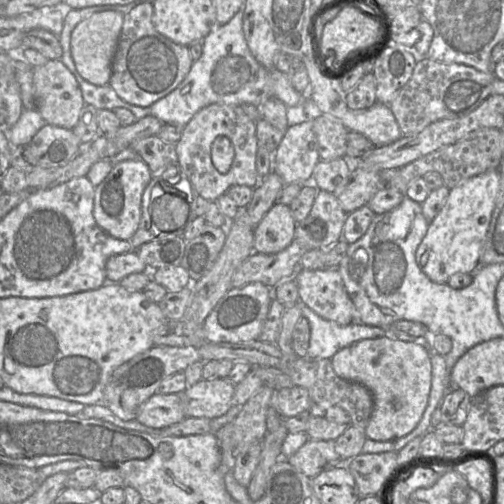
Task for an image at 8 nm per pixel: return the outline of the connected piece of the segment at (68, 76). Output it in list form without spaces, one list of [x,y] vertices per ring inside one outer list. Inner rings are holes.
[[[48,60],[45,65],[34,68],[33,84],[35,108],[46,123],[73,130],[85,102],[80,86],[70,70],[61,60]]]

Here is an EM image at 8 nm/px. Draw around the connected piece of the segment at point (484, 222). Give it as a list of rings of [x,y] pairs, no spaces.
[[[495,169],[450,190],[444,207],[429,224],[415,253],[418,267],[432,282],[448,284],[452,275],[471,274],[478,268],[499,189],[500,172]]]

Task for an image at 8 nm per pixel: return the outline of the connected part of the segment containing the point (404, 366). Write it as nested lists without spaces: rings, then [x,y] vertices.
[[[384,336],[360,340],[339,350],[330,360],[340,378],[360,383],[372,393],[374,408],[365,428],[368,439],[394,440],[416,428],[427,407],[431,390],[432,365],[426,348]]]

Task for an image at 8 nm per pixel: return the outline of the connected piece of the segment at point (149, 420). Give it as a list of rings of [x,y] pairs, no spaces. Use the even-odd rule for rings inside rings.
[[[154,394],[140,408],[136,420],[141,424],[164,429],[185,418],[181,394]]]

